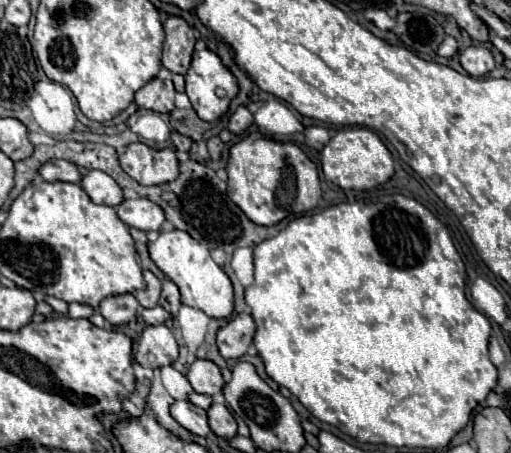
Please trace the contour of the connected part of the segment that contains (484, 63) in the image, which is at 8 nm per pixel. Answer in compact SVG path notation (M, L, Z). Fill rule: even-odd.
M470 45L460 51L460 63L468 75L480 77L494 69L494 57L484 45Z

